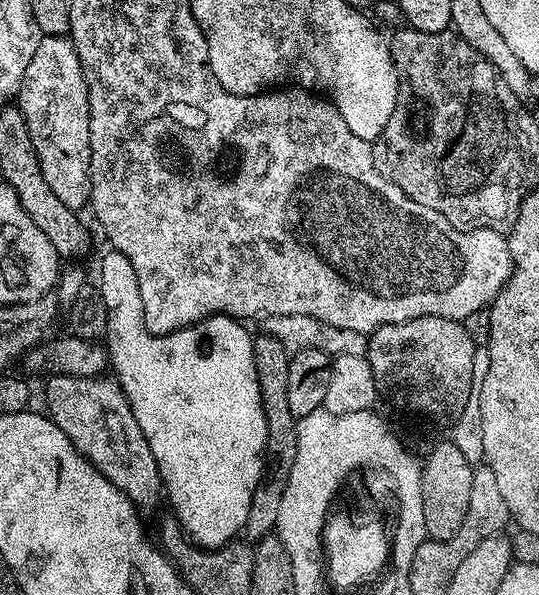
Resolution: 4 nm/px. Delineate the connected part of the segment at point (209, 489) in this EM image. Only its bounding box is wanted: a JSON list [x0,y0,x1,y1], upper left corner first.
[97,250,267,548]

